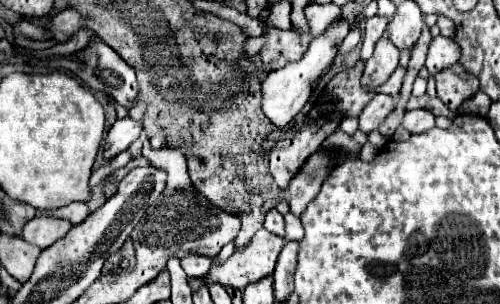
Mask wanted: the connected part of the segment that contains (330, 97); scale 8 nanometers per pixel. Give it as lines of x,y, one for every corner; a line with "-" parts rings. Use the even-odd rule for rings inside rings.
358,61
354,67
336,73
336,75
328,81
328,85
324,87
324,91
318,95
316,103
312,105
310,113
308,113
306,119
304,119
304,125
296,131
296,135
294,135
292,139
276,141
274,147
270,149
270,173
272,173
272,177
276,179
276,183
278,183
282,189
286,189
286,185
288,185
290,179
292,179
292,175
300,169
300,163
304,163
304,159
306,159
308,155
312,155
312,151
316,151
316,149
326,141
326,137
330,137
330,135
338,129
338,125
340,125
340,121
342,121
344,117
358,117
360,111
364,109
364,105
366,105
376,93
386,93
386,95
396,97
396,95
400,93
400,87
402,87
402,81
404,81
406,71
408,71
408,67
398,65
398,69
390,75
390,79
388,79
384,85
372,89
372,91
368,91
368,89
360,83
362,73
364,73
364,61

